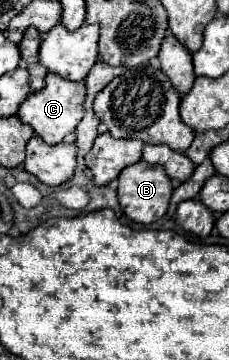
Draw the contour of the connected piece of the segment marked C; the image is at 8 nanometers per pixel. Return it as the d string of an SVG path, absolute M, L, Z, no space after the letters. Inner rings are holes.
M56 73L46 75L46 87L38 93L28 95L28 99L20 105L18 117L28 123L48 145L60 143L68 133L76 131L78 123L84 117L84 99L86 99L86 85L84 81L70 81Z

